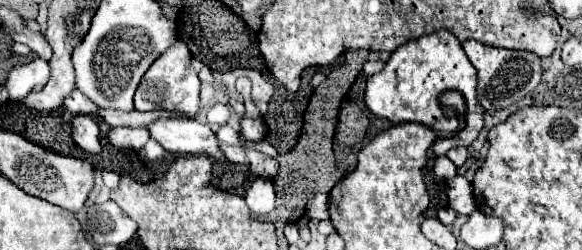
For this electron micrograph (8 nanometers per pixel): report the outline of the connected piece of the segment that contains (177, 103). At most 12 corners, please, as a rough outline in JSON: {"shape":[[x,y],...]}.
{"shape":[[176,41],[144,73],[136,111],[197,115],[200,79]]}

